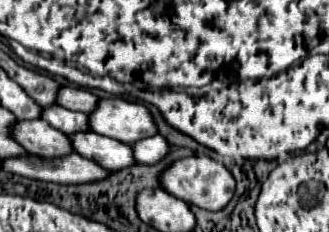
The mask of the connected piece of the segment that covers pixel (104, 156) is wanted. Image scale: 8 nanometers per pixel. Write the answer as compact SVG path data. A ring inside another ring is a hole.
M86 132L86 134L70 134L70 140L74 142L74 152L94 160L104 170L114 172L114 170L122 170L136 164L132 156L132 148L114 138Z

